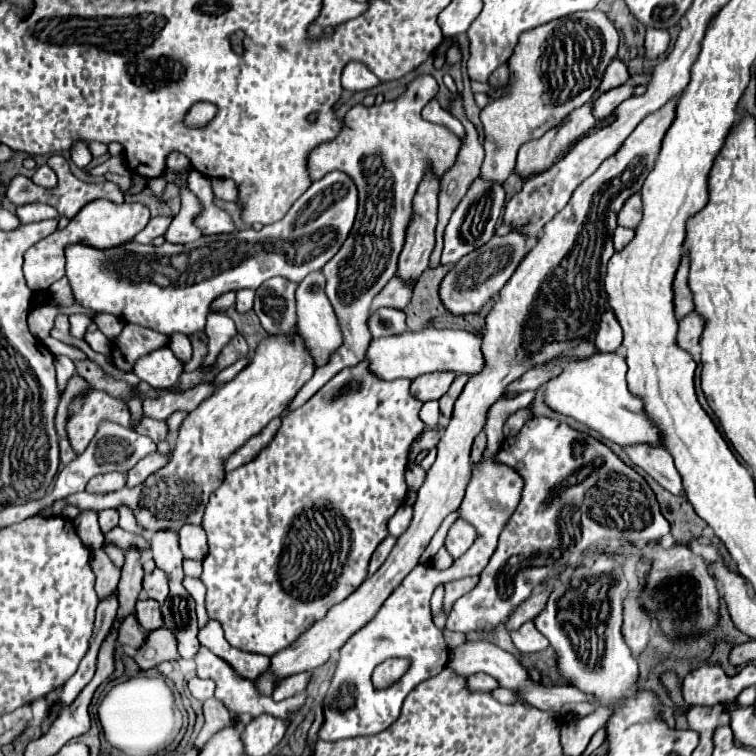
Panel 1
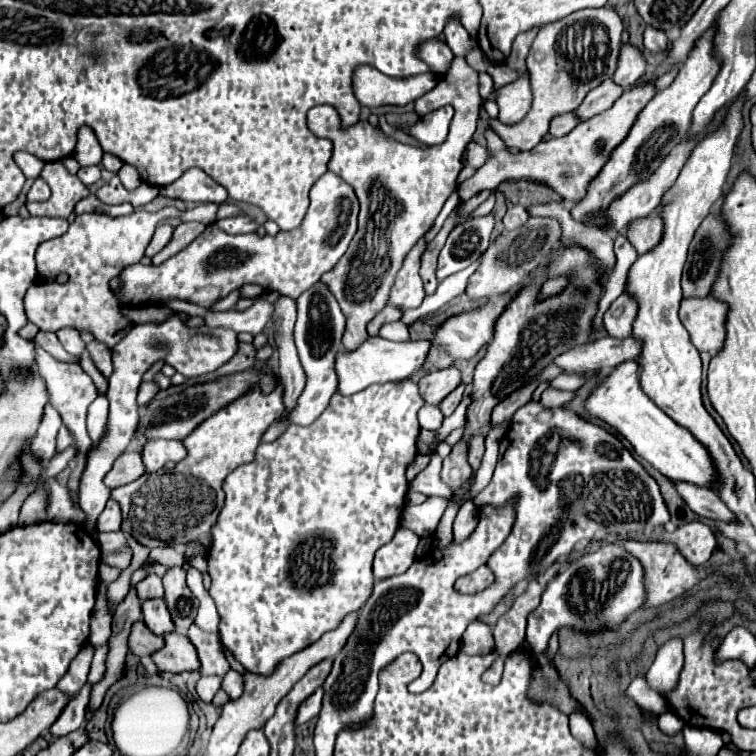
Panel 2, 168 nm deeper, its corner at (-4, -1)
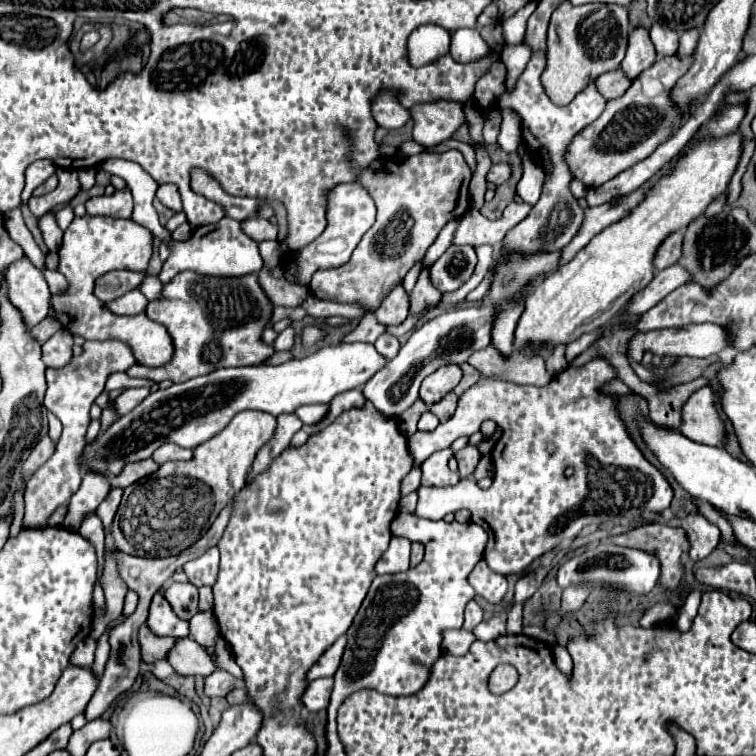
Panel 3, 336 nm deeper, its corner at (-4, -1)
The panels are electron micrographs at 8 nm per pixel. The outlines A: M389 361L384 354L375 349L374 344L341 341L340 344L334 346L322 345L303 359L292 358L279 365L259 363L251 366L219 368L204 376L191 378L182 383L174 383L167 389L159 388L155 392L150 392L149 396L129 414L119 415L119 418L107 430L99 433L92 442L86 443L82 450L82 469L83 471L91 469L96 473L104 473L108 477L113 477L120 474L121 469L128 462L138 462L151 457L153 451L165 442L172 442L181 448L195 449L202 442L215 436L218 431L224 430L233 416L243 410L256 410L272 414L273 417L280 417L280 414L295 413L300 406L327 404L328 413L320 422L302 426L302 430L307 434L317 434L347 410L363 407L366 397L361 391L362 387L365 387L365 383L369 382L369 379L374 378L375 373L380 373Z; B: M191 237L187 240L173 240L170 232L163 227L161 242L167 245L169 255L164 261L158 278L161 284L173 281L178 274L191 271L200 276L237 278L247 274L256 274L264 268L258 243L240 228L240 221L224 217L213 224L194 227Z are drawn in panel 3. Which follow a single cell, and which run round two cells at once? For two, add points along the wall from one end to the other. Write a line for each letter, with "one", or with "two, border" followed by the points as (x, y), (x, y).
A: two, border (360, 390), (356, 388), (341, 392), (327, 404)
B: one

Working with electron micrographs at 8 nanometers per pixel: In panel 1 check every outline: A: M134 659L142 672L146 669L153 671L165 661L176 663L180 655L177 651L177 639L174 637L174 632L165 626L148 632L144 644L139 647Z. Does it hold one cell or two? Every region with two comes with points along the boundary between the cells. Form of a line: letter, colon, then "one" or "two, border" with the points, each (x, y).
A: one

